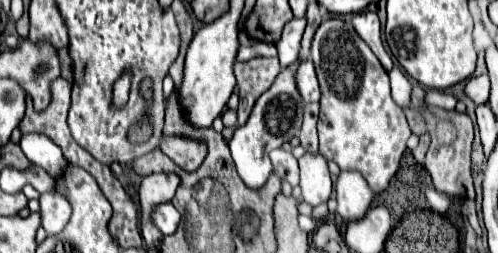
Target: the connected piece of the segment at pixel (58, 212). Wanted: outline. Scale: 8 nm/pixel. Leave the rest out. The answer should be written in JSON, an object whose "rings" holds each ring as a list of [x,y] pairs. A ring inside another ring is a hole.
{"rings":[[[58,186],[52,194],[40,196],[40,222],[48,236],[58,236],[70,220],[70,204],[58,194]]]}

